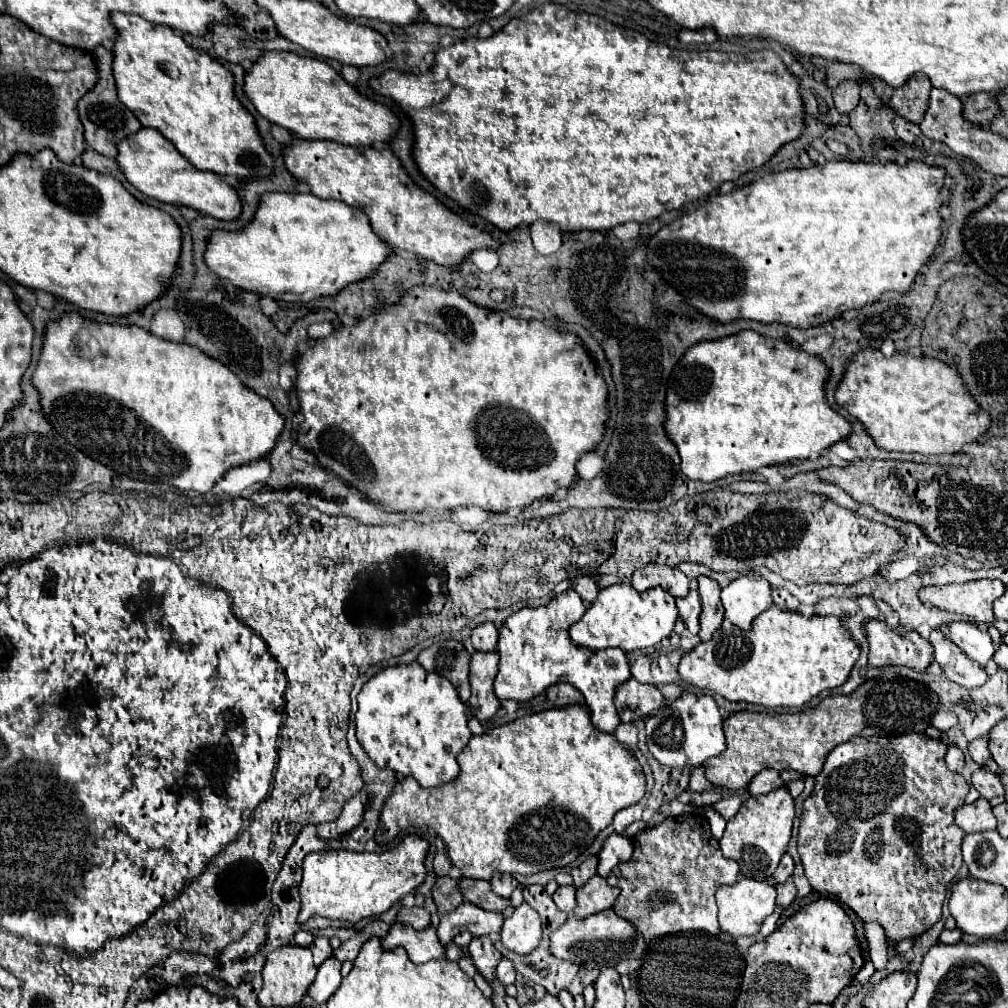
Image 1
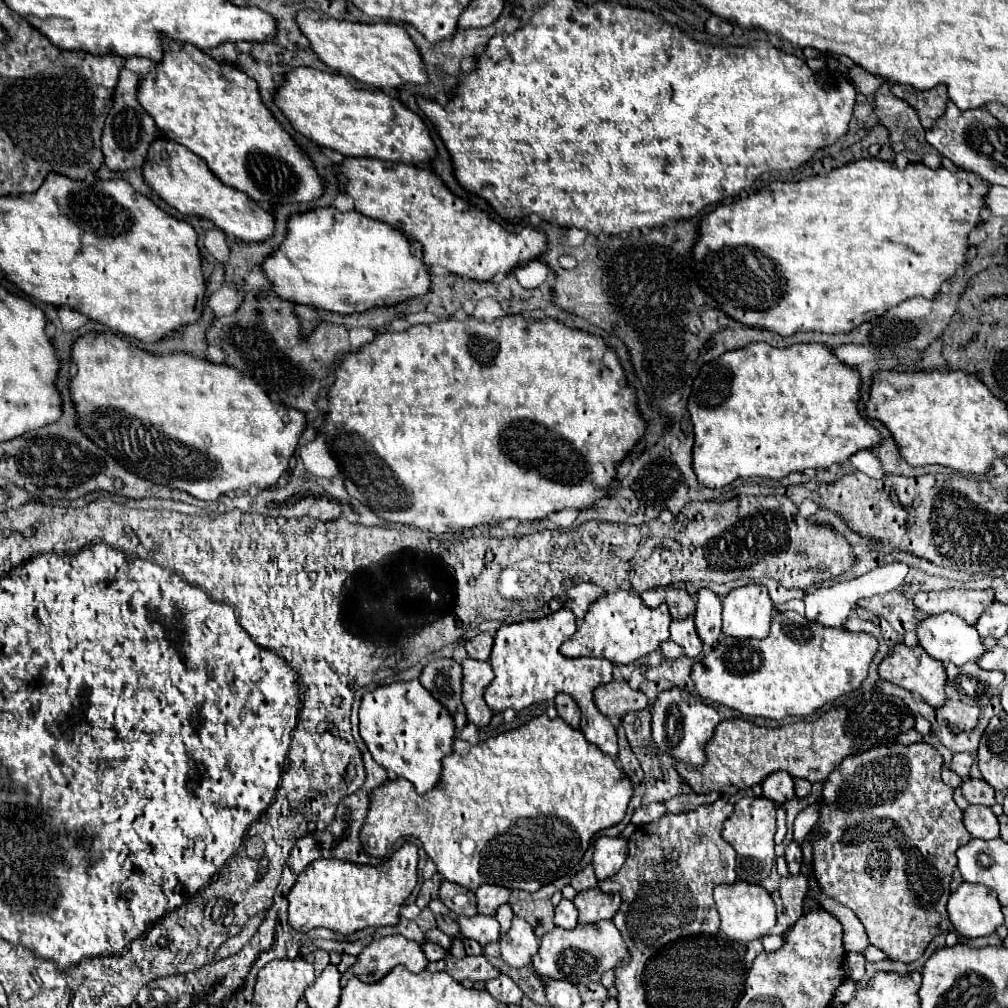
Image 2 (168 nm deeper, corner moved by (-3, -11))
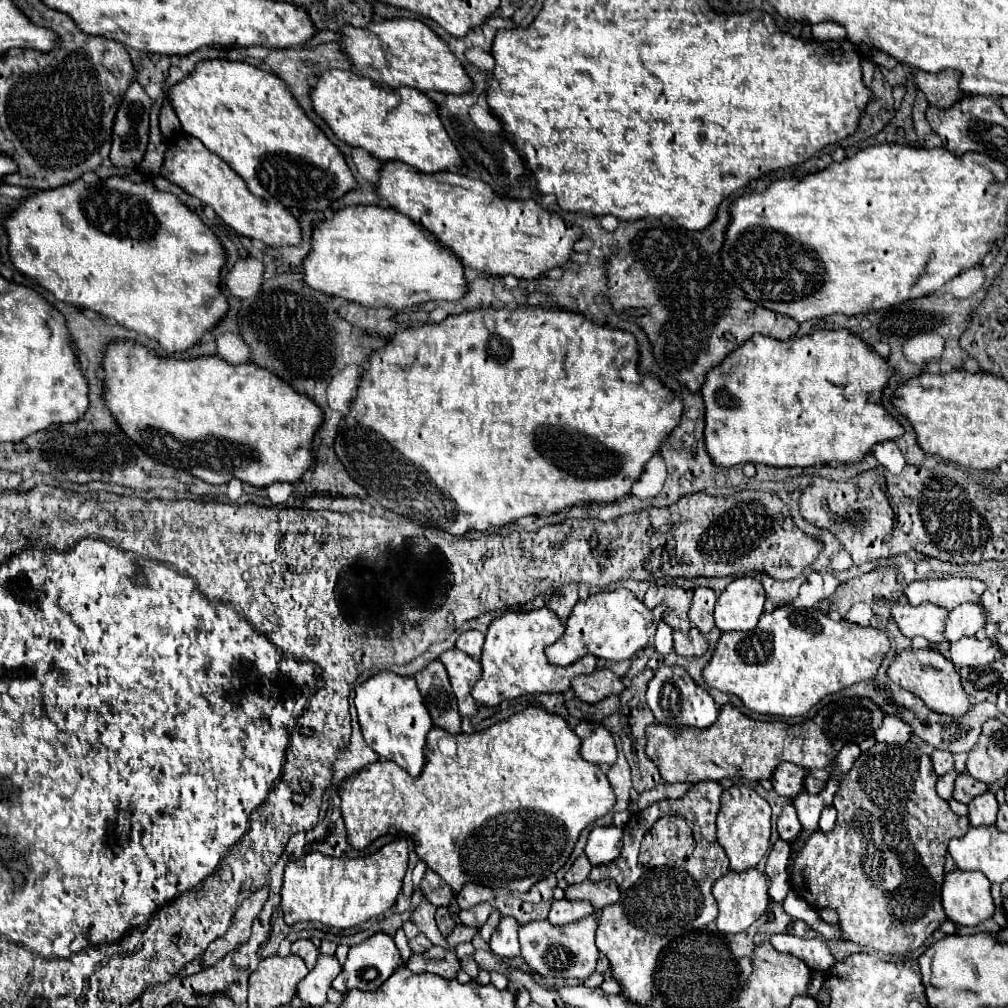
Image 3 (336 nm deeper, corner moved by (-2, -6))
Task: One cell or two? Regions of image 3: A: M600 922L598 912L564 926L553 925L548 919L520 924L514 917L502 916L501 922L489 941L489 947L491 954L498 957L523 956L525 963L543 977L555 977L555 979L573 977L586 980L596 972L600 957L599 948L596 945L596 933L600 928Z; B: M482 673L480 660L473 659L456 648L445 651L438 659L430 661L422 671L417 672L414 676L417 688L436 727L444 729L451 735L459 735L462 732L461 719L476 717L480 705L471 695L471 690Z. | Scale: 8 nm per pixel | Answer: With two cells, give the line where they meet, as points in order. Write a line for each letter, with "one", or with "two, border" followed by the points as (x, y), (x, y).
A: two, border (521, 924), (517, 932), (520, 954)
B: two, border (438, 659), (446, 670), (451, 690), (457, 702), (458, 713), (462, 717)

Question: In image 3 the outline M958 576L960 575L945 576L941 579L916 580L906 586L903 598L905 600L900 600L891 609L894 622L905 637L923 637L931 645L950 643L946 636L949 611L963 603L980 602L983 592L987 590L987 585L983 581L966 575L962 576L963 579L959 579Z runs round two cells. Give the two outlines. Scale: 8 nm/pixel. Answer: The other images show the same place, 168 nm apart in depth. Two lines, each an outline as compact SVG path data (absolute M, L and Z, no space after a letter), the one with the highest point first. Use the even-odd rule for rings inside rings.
M960 575L913 581L906 586L903 599L911 605L920 605L924 602L940 605L948 612L963 603L980 602L987 585L970 576L963 575L963 579L959 579L958 576Z
M900 600L891 609L891 614L905 637L923 637L931 645L950 643L946 636L949 612L940 605L928 602L911 605L908 601Z

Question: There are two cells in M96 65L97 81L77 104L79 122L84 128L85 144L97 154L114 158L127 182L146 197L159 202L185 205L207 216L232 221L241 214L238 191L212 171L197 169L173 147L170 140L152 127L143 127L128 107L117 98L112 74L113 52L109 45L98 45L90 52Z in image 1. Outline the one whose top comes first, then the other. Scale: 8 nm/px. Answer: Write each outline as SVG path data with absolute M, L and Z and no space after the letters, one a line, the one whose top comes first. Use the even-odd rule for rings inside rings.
M98 45L90 52L93 62L96 65L97 81L91 90L81 98L77 104L79 122L84 128L85 144L88 148L93 148L97 154L115 158L117 156L117 143L121 139L136 133L142 126L137 121L133 112L128 107L122 106L120 98L117 98L115 80L112 74L113 52L109 45Z
M140 127L117 143L115 161L127 182L146 197L159 202L185 205L207 216L232 221L241 214L238 191L212 171L197 169L173 147L170 140L152 127Z

